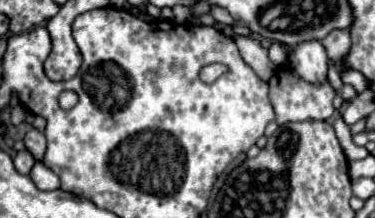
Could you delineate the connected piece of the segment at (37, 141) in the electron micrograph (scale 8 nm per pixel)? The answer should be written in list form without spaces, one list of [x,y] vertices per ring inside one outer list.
[[[31,129],[27,135],[25,135],[24,144],[37,161],[43,161],[43,155],[45,155],[45,149],[47,149],[47,141],[45,141],[45,135],[39,133],[37,129]]]

